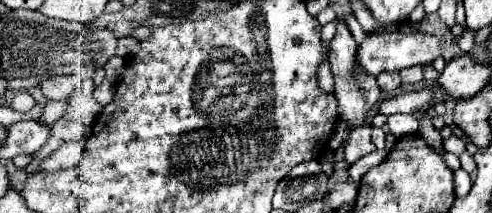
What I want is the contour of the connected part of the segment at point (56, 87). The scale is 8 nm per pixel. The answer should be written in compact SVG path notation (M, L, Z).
M51 76L41 84L41 90L47 100L65 100L71 94L67 88L69 82L65 76Z

